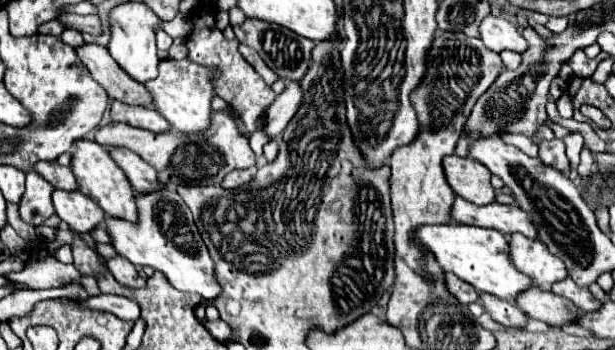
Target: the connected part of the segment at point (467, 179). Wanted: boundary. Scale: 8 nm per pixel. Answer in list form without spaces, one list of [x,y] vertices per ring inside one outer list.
[[[455,154],[443,160],[443,170],[455,194],[473,204],[495,202],[491,186],[491,172],[473,158],[459,158]]]

